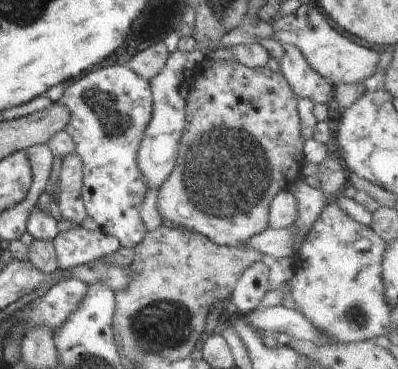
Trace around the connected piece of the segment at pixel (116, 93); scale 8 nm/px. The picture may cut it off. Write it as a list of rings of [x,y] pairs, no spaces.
[[[105,66],[105,68],[101,68],[101,70],[89,72],[80,80],[75,80],[71,86],[68,86],[64,90],[63,96],[61,96],[57,104],[65,106],[65,108],[69,110],[69,114],[71,114],[71,118],[69,118],[69,122],[67,122],[67,127],[63,128],[63,131],[67,132],[76,144],[76,151],[79,153],[82,160],[82,190],[80,191],[80,195],[82,196],[87,216],[89,216],[105,234],[115,236],[115,238],[121,242],[122,246],[127,248],[136,247],[143,240],[144,234],[146,233],[145,223],[143,224],[143,222],[141,222],[139,210],[147,193],[147,186],[145,186],[145,178],[141,176],[139,166],[137,166],[137,152],[139,152],[143,134],[145,134],[145,129],[147,128],[147,124],[151,122],[153,114],[153,99],[149,82],[143,80],[143,78],[139,78],[135,72],[131,72],[131,70],[125,68],[125,66]]]

